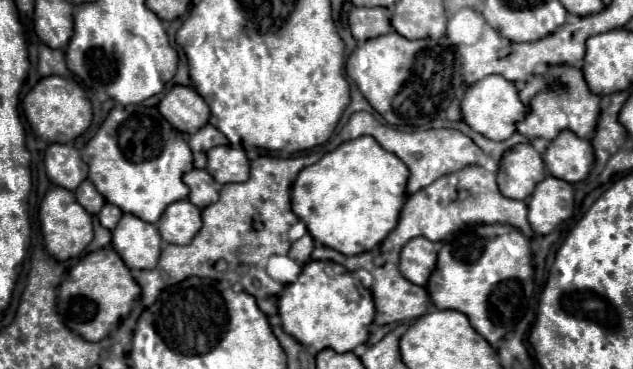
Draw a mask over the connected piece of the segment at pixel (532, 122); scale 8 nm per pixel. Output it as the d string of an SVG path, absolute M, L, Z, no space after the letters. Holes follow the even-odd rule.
M554 65L550 67L544 75L536 75L532 77L526 87L520 91L522 99L526 99L528 103L528 115L522 123L518 123L518 133L526 135L528 139L548 139L552 141L560 131L564 131L566 127L570 131L574 131L578 137L590 137L594 127L596 127L596 119L600 113L600 97L594 95L584 77L582 71L570 65ZM526 91L536 91L530 99L524 97Z

